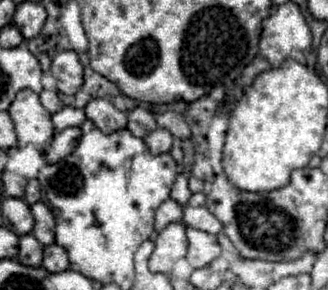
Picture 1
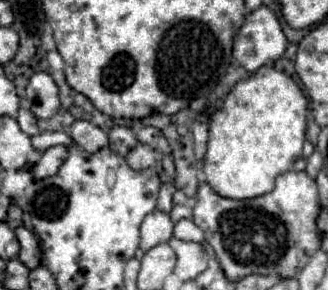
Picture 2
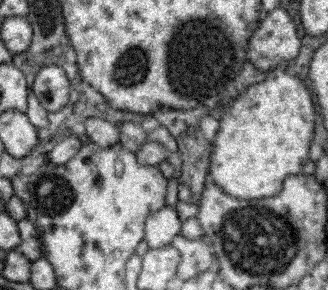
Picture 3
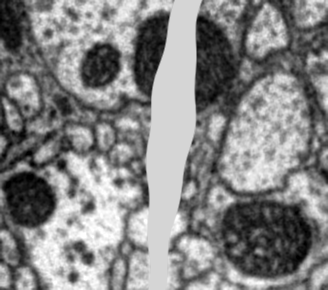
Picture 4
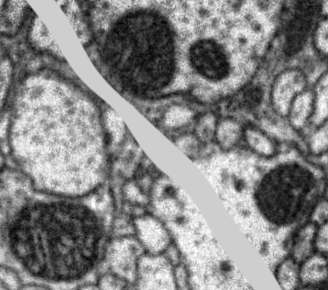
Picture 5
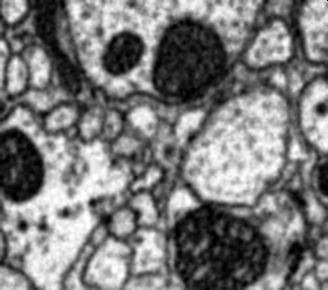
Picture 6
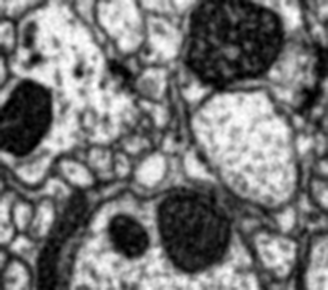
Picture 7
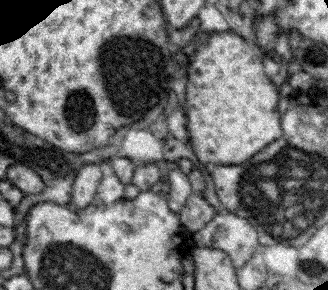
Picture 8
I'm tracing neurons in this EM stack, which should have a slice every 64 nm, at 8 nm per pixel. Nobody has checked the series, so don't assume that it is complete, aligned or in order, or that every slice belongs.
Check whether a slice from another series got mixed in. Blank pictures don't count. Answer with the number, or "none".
none

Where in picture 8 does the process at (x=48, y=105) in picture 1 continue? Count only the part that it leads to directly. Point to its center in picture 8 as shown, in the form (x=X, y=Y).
(x=11, y=193)

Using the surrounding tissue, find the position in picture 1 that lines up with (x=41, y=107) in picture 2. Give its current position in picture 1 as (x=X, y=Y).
(x=62, y=85)

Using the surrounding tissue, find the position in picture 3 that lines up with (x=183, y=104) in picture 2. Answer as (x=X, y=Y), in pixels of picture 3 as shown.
(x=195, y=104)

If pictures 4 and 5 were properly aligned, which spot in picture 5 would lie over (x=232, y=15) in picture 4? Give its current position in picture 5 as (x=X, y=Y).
(x=101, y=8)

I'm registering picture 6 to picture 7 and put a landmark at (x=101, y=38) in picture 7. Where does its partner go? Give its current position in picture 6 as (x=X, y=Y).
(x=87, y=248)

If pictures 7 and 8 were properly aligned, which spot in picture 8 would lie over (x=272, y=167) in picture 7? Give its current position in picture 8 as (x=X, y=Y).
(x=236, y=71)

